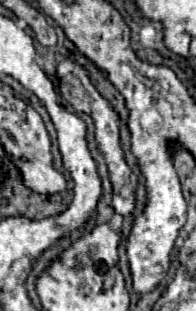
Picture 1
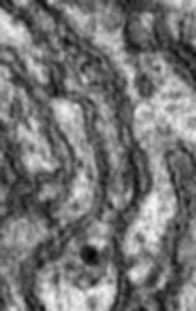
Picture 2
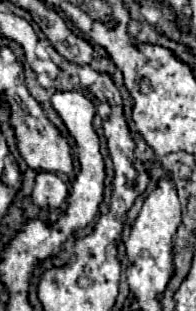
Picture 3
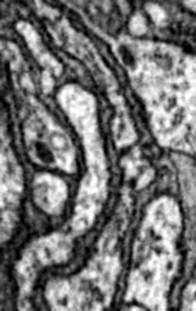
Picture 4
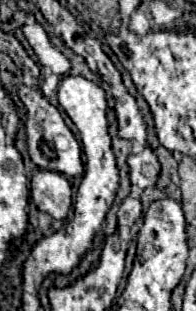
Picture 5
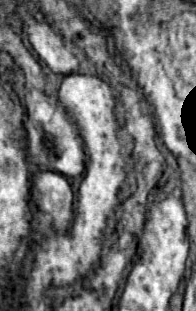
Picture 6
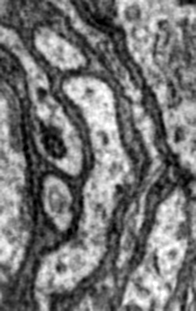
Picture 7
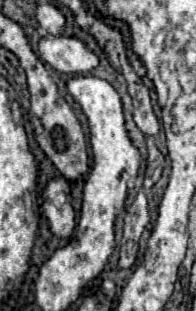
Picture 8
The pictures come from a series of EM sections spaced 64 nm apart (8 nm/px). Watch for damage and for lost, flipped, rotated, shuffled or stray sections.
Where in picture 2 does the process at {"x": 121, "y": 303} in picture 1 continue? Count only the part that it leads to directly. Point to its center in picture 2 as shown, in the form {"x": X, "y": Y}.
{"x": 79, "y": 289}

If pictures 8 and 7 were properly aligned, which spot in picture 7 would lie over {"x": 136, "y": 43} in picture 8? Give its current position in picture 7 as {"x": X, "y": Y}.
{"x": 136, "y": 43}

